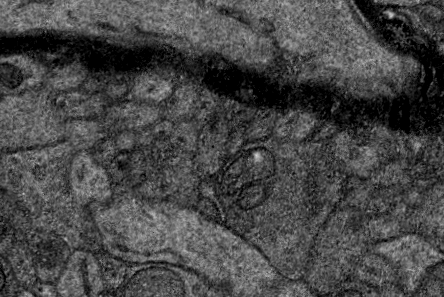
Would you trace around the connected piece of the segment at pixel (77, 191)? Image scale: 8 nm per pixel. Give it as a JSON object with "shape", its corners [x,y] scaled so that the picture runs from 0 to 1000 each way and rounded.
{"shape":[[[180,505],[167,515],[153,562],[153,626],[167,677],[185,697],[196,697],[205,680],[243,684],[257,657],[257,616],[241,562],[212,535],[205,505]]]}

